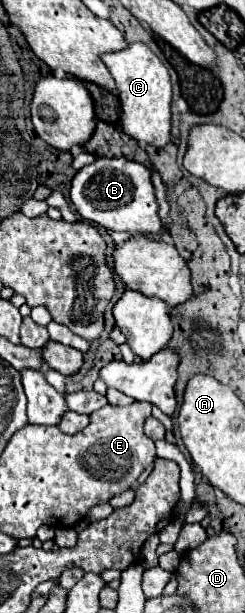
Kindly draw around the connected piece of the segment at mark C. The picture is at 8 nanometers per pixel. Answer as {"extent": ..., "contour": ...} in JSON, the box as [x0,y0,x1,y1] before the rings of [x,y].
{"extent":[101,42,171,146],"contour":[[[141,42],[129,44],[119,52],[103,54],[101,60],[105,60],[105,66],[117,82],[115,96],[119,100],[119,118],[115,128],[139,144],[165,146],[171,128],[171,80],[163,62]]]}

